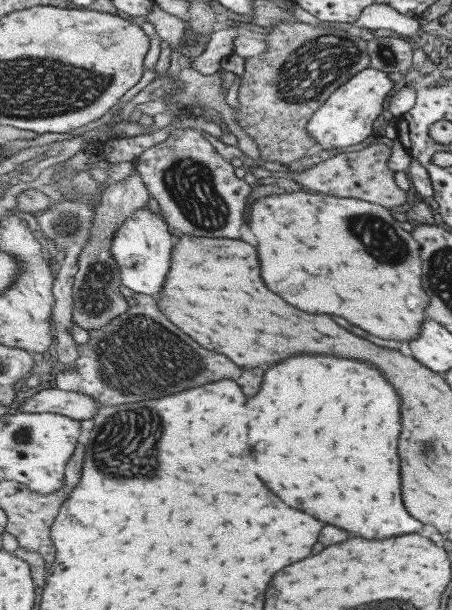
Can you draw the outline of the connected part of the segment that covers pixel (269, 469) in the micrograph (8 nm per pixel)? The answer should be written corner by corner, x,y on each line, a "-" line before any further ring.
333,356
289,358
289,362
273,366
265,376
263,392
249,398
249,418
255,448
263,450
265,444
265,458
257,458
257,470
261,470
265,484
289,506
367,540
415,534
421,526
425,528
403,506
401,460
397,452
401,438
401,398
377,368

